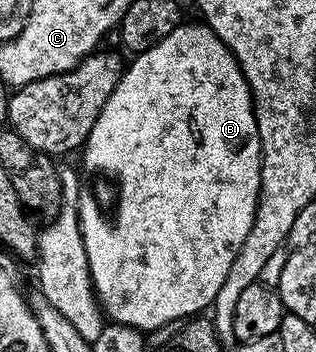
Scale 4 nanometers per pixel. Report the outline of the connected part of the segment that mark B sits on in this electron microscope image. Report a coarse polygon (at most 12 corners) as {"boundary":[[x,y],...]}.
{"boundary":[[183,23],[128,62],[83,146],[97,302],[212,306],[255,219],[235,55]]}

